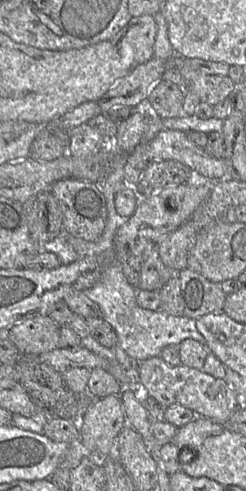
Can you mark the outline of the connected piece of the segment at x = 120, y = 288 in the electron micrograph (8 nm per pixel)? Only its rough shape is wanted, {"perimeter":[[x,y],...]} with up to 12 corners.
{"perimeter":[[120,264],[83,291],[133,362],[193,339],[196,319],[147,310]]}

